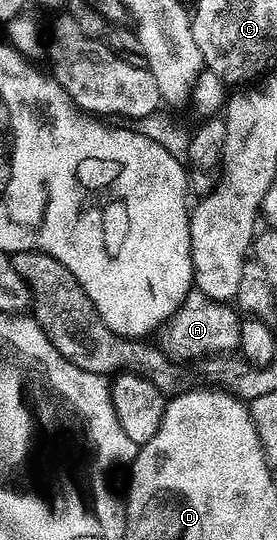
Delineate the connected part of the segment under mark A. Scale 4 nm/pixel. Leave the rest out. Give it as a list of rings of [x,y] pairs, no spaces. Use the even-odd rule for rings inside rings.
[[[193,289],[181,302],[181,308],[160,328],[161,340],[159,343],[173,357],[224,355],[238,350],[240,328],[241,319],[232,306],[209,299],[201,291]]]

